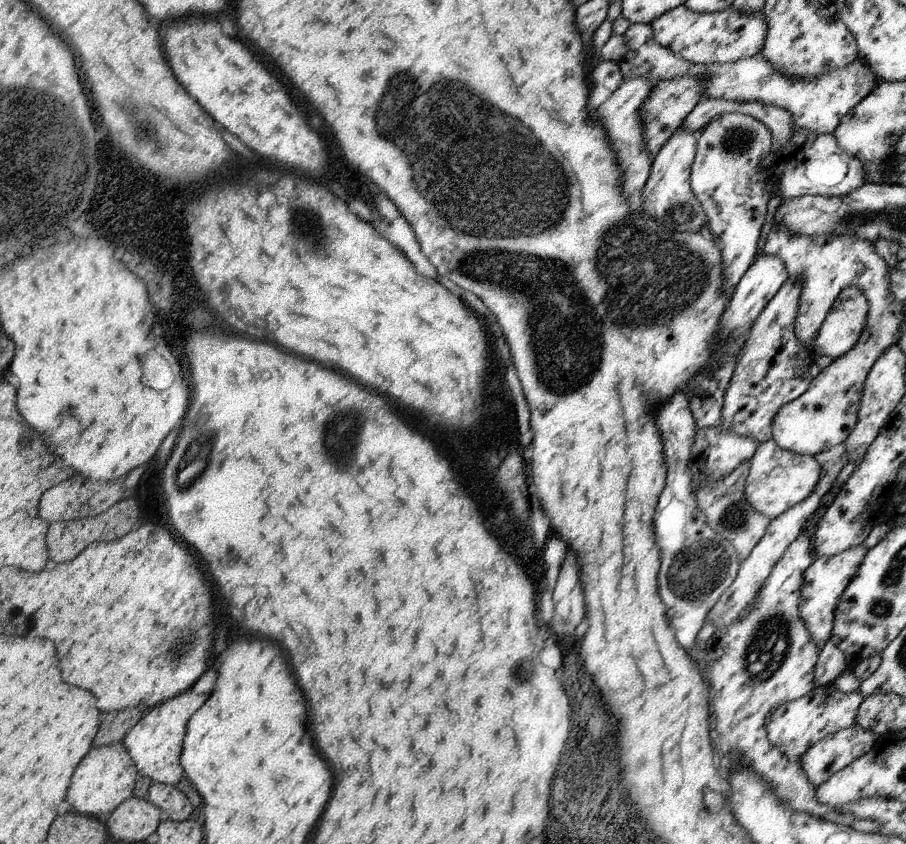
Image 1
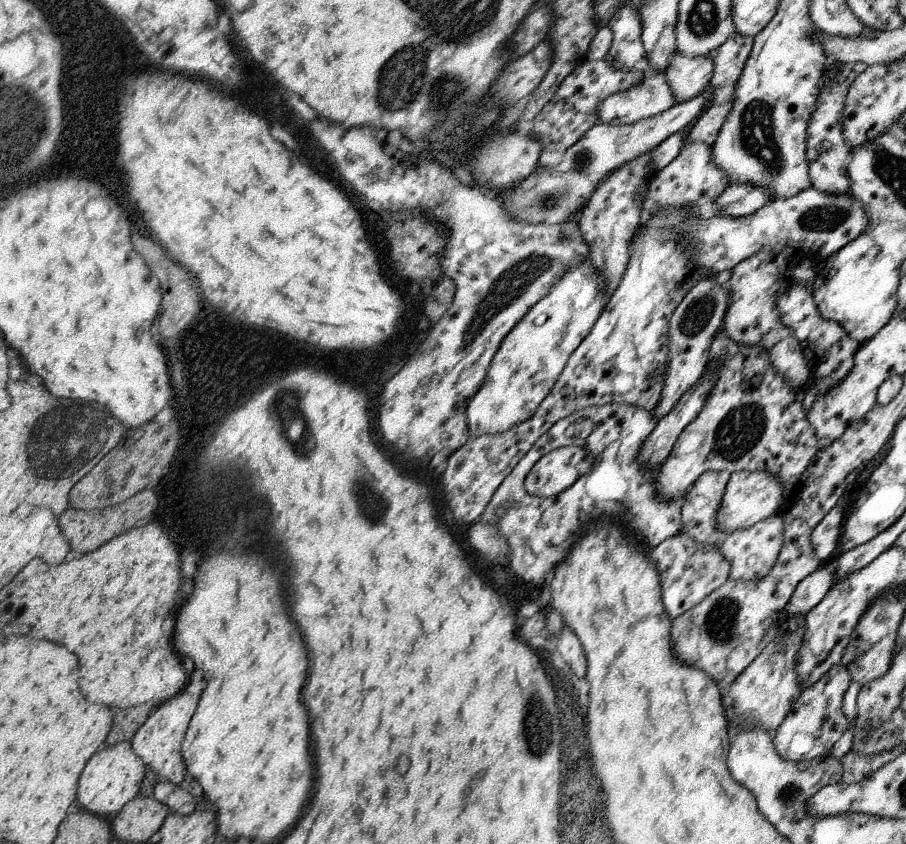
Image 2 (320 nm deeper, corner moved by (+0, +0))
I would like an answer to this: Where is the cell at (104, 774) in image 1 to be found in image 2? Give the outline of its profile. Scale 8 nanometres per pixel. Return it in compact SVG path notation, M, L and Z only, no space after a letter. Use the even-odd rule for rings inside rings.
M130 741L98 750L86 763L78 784L78 807L100 816L112 816L122 811L134 799L144 780L144 761L132 749Z

